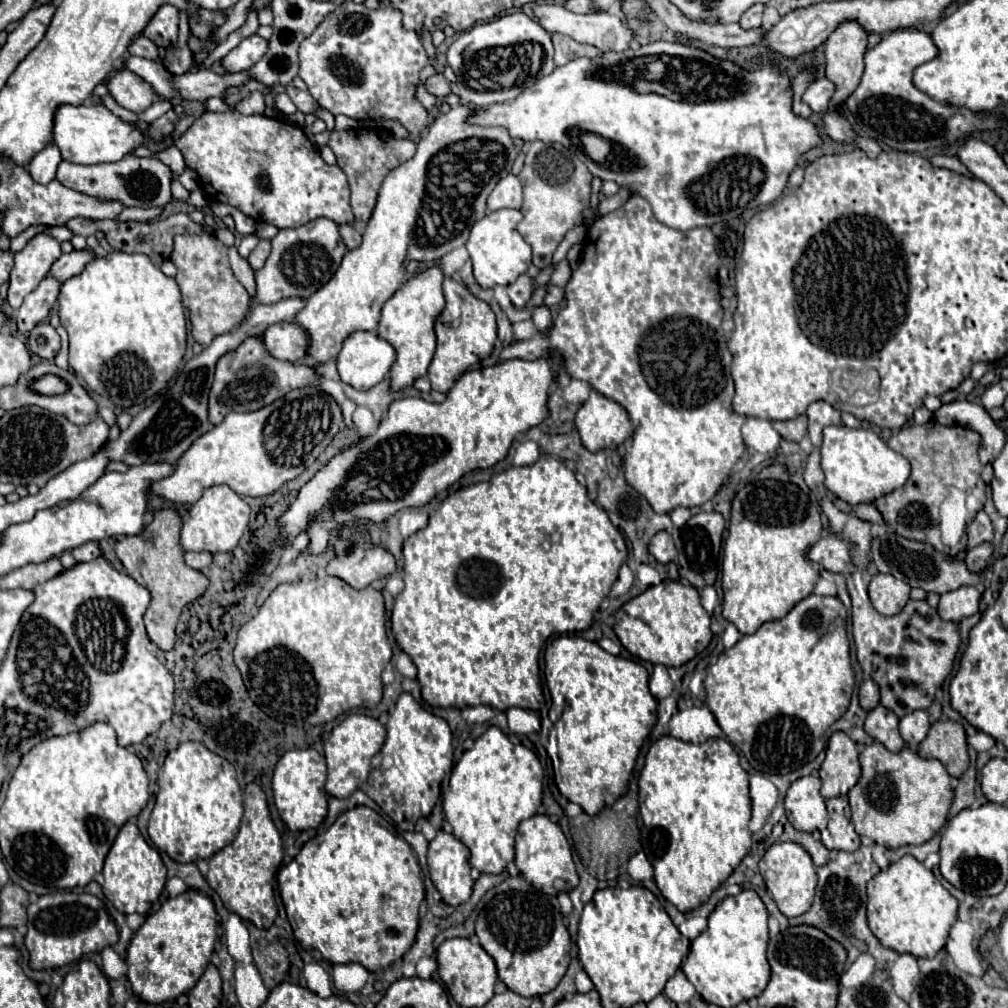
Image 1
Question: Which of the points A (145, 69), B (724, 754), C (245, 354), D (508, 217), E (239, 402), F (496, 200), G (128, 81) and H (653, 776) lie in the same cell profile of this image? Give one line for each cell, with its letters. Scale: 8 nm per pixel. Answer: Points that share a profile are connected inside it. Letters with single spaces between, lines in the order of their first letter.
A
B H
C E
D
F
G

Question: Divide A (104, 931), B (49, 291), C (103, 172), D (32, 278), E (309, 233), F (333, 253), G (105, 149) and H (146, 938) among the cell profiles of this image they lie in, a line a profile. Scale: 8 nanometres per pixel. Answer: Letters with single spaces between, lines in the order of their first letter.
A
B
C
D
E F
G
H

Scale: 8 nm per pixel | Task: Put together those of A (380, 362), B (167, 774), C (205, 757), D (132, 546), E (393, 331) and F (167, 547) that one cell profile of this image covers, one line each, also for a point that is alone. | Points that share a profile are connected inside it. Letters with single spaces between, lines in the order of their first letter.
A
B C
D F
E

